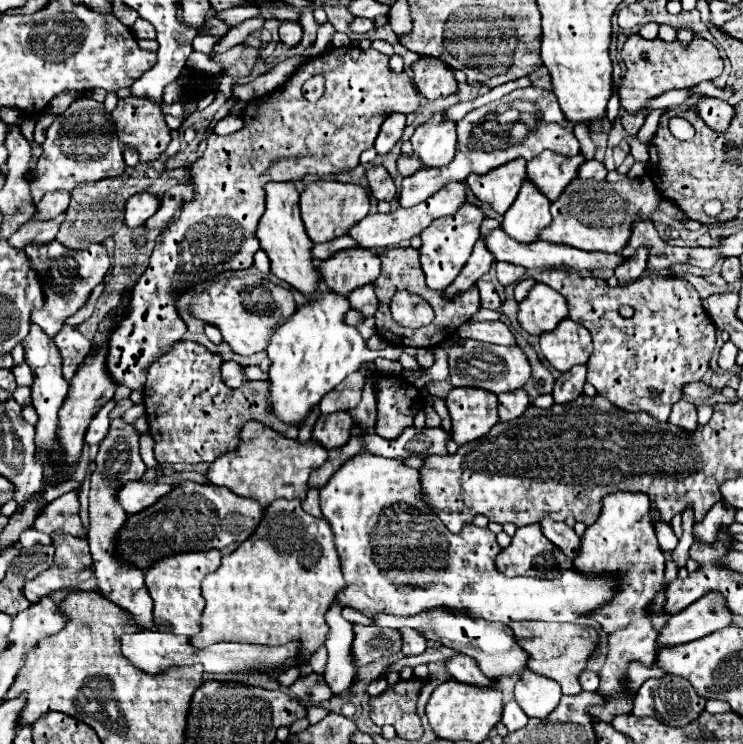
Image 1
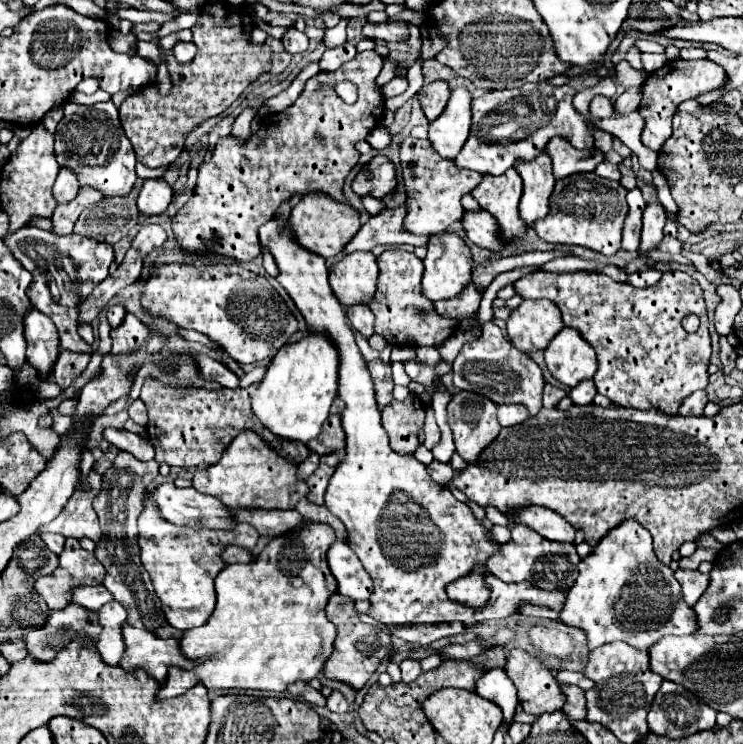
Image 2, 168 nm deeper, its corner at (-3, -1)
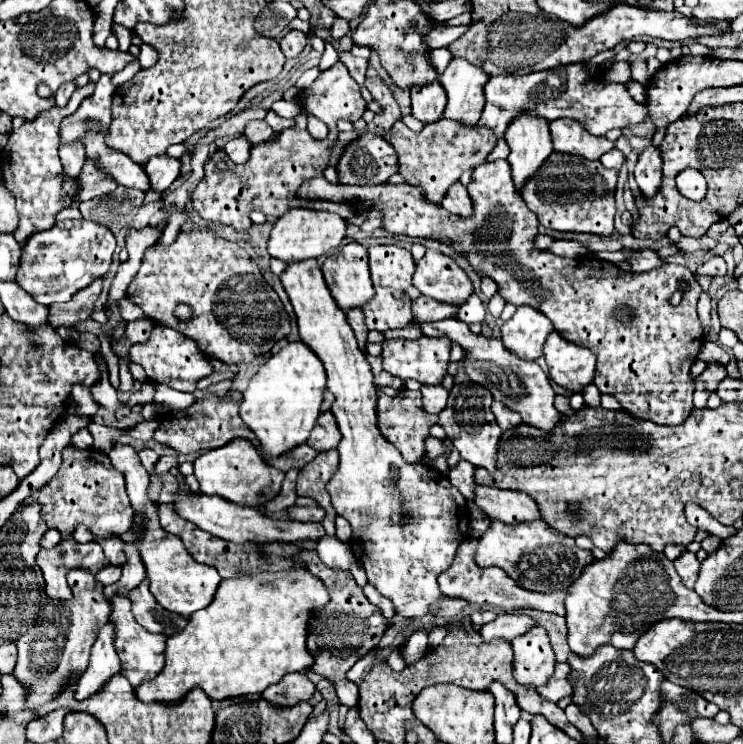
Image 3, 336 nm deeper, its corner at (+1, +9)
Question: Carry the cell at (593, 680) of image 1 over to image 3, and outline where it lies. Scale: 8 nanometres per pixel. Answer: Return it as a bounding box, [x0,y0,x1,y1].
[539,663,571,703]

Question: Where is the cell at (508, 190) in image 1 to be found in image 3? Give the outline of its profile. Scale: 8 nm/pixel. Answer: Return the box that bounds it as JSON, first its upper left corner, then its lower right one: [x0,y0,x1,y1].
[299,159,703,425]

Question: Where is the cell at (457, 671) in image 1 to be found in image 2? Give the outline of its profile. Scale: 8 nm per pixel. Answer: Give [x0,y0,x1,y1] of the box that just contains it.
[477,669,519,725]

